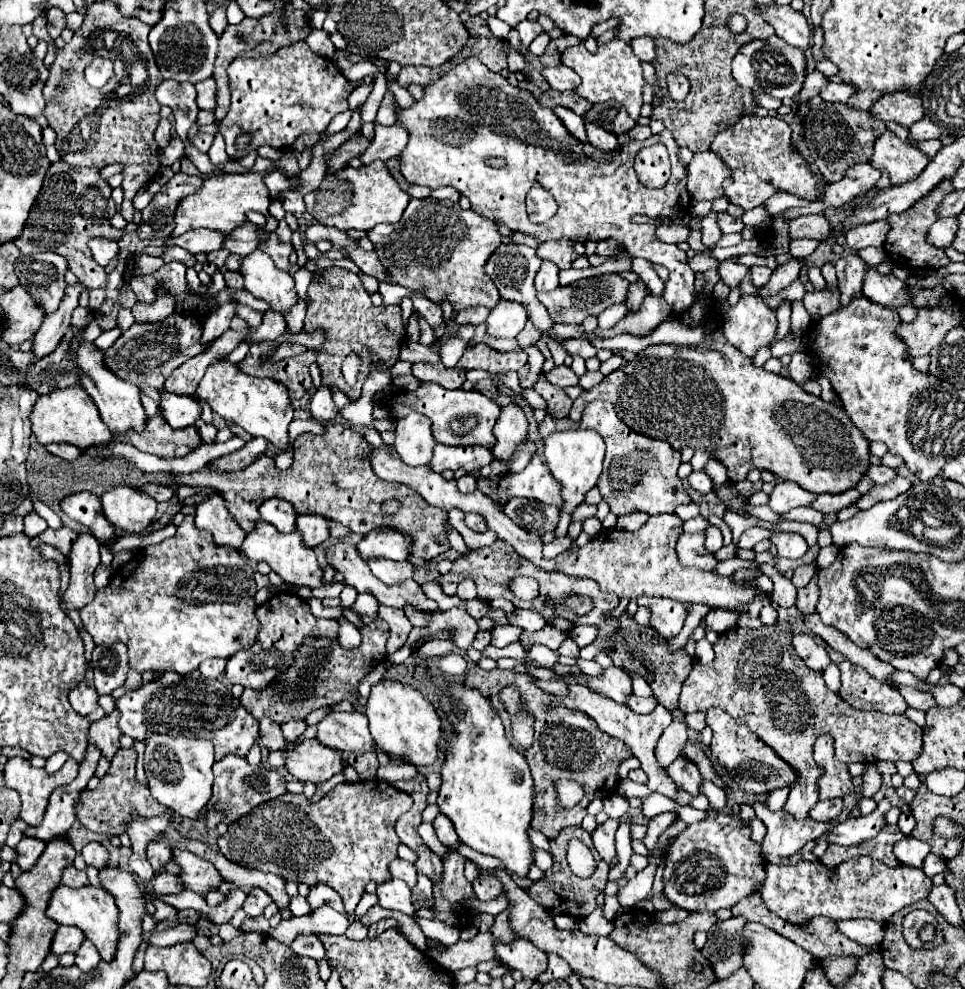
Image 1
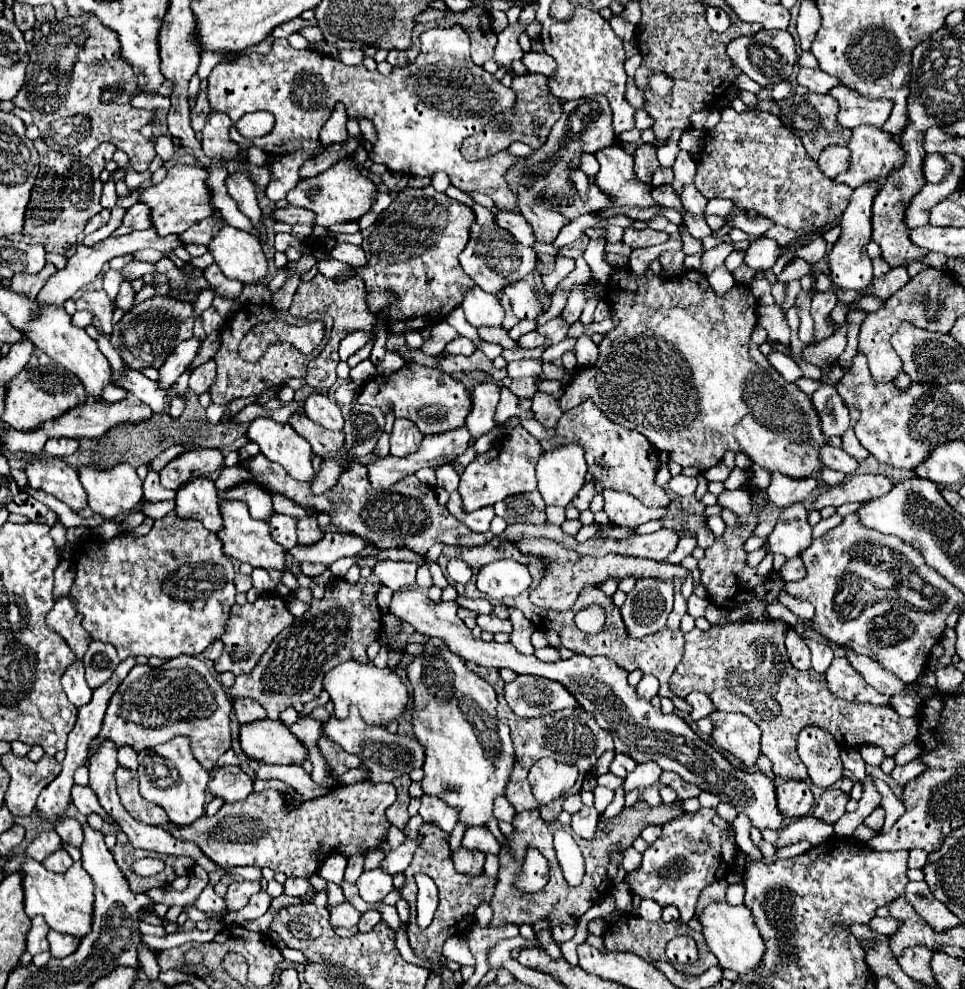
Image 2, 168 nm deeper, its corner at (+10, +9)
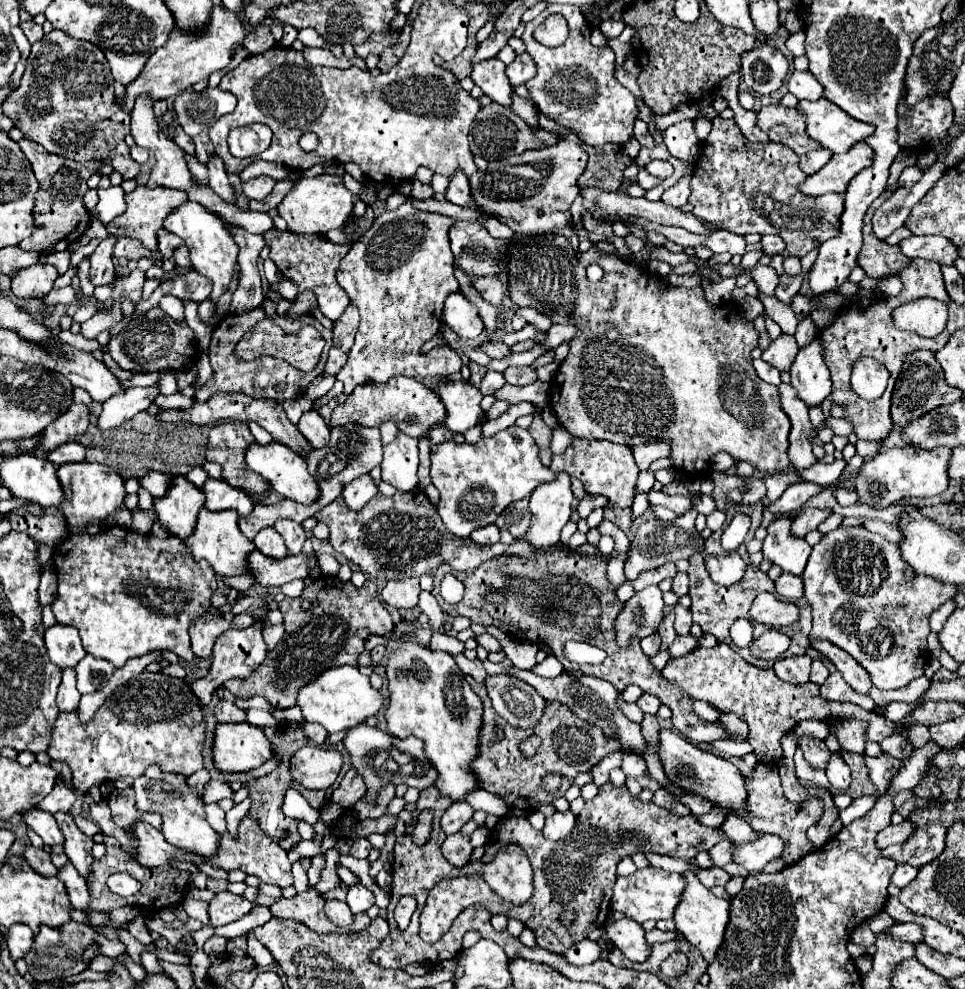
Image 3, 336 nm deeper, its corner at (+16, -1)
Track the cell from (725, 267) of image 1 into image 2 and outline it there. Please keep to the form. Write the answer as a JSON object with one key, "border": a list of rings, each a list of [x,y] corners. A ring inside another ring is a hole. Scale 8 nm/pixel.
{"border":[[[679,228],[679,233],[681,235],[682,240],[682,251],[686,253],[686,255],[704,255],[704,245],[702,245],[702,241],[698,241],[698,239],[694,239],[690,233],[687,231],[683,231],[681,228]]]}

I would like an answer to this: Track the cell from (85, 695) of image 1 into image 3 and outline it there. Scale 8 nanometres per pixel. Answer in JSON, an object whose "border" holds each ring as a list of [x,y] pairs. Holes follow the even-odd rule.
{"border":[[[64,669],[62,671],[62,683],[58,687],[58,707],[60,711],[72,711],[80,703],[80,693],[76,689],[76,673],[74,669]]]}

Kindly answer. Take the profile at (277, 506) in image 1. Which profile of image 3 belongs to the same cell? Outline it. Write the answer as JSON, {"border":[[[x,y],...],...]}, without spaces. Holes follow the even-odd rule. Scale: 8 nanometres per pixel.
{"border":[[[208,479],[208,481],[202,485],[202,491],[204,491],[204,495],[206,495],[204,507],[206,507],[208,511],[234,509],[234,511],[238,511],[240,515],[248,515],[248,513],[254,509],[250,497],[248,497],[244,491],[230,487],[226,481]]]}

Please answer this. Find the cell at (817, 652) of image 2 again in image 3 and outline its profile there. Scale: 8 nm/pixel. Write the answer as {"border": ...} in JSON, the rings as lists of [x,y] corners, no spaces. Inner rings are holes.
{"border":[[[814,659],[812,661],[812,673],[810,673],[810,681],[816,683],[816,685],[822,685],[828,677],[828,669],[826,665],[820,661],[820,659]]]}

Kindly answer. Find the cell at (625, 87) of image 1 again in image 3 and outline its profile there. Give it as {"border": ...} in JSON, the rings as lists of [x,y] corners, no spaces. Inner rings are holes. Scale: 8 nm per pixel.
{"border":[[[550,5],[536,19],[526,23],[520,37],[526,45],[526,53],[536,63],[536,75],[526,83],[532,103],[540,115],[556,121],[562,129],[574,133],[588,145],[626,143],[632,139],[632,127],[638,117],[634,95],[622,87],[614,77],[614,51],[610,47],[594,47],[590,43],[590,25],[584,19],[580,7],[574,5]],[[560,13],[568,19],[568,39],[560,47],[544,47],[534,41],[534,29],[550,15]]]}

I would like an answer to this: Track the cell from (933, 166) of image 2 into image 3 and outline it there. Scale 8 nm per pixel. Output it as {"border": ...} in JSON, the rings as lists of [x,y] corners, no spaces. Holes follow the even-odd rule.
{"border":[[[906,167],[906,169],[900,173],[898,183],[900,183],[900,187],[912,187],[920,177],[922,177],[922,171],[920,171],[918,167]]]}

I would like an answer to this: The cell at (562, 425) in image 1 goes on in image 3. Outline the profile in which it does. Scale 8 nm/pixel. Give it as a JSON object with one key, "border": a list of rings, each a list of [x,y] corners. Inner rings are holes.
{"border":[[[574,439],[562,455],[554,455],[550,469],[556,473],[566,471],[570,477],[580,479],[590,495],[600,493],[606,495],[616,507],[632,507],[632,493],[640,471],[626,445],[616,445],[604,439]]]}

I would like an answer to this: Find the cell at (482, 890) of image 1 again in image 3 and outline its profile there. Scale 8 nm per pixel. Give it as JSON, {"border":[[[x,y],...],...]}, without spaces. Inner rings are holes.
{"border":[[[462,833],[448,835],[444,839],[444,843],[442,843],[442,853],[444,853],[444,857],[446,857],[446,861],[450,865],[456,865],[456,867],[468,865],[470,855],[472,855],[470,837],[468,835],[462,835]]]}

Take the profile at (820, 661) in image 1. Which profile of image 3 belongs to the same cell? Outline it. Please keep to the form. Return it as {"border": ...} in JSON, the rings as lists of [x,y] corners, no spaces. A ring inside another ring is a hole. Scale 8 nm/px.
{"border":[[[800,655],[800,657],[788,657],[788,659],[778,659],[774,663],[774,673],[786,681],[786,683],[792,683],[792,685],[802,685],[808,681],[808,675],[810,675],[810,663],[812,659],[806,657],[806,655]]]}

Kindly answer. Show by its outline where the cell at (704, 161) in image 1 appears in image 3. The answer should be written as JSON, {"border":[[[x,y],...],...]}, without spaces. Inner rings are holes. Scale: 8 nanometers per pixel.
{"border":[[[654,159],[646,165],[646,171],[652,175],[652,177],[670,177],[674,173],[674,167],[668,163],[668,161],[662,161],[662,159]]]}

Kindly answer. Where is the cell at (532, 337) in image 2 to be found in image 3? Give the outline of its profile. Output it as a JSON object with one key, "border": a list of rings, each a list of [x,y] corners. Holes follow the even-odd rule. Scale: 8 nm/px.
{"border":[[[492,339],[488,343],[482,343],[480,345],[480,351],[484,351],[490,359],[504,359],[504,357],[510,355],[510,347],[504,345],[500,339],[496,339],[496,341]]]}

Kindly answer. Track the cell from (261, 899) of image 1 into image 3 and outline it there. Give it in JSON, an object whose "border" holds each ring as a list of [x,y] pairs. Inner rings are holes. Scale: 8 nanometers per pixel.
{"border":[[[220,891],[214,895],[214,899],[210,901],[208,907],[208,915],[210,915],[210,925],[212,927],[220,927],[220,925],[228,925],[240,917],[244,917],[254,905],[244,899],[242,895],[232,895],[226,891]]]}

